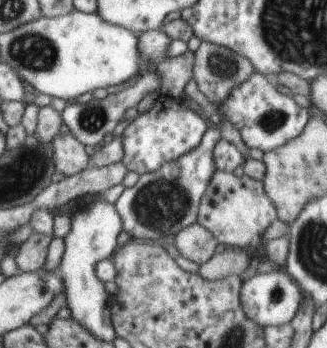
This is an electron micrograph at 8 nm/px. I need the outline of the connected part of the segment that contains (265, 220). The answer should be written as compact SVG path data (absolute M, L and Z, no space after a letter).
M217 170L199 203L197 222L227 247L235 246L258 252L265 246L261 242L261 234L277 217L276 207L266 194L262 181L245 174L238 177L233 173Z

